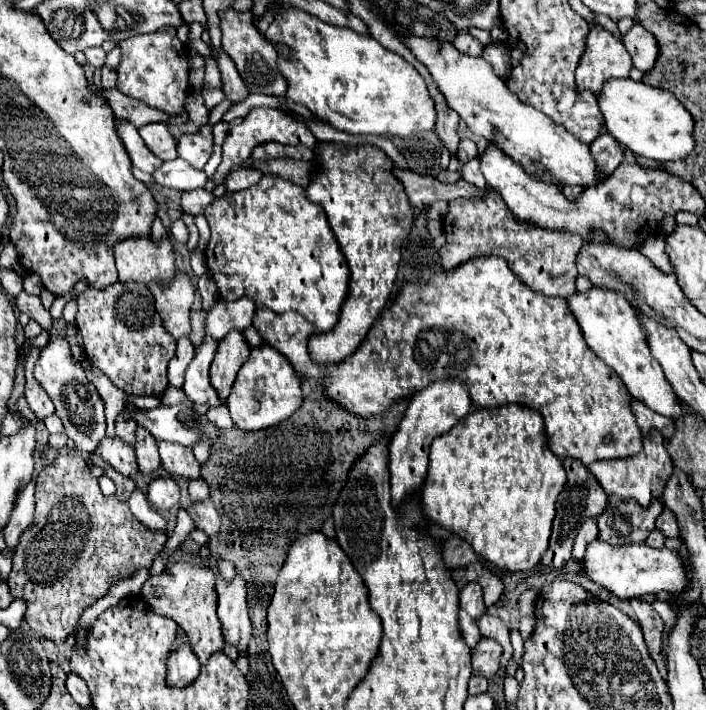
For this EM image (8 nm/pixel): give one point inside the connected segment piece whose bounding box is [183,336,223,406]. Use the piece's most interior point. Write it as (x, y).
(196, 386)

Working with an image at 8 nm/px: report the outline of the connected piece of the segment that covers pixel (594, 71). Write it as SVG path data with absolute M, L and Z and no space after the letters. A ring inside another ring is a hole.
M593 26L585 38L585 52L583 52L579 68L577 68L577 88L599 94L603 82L607 82L609 78L627 78L631 68L633 68L633 64L631 64L629 52L625 50L625 46L621 46L621 41L617 40L603 26Z

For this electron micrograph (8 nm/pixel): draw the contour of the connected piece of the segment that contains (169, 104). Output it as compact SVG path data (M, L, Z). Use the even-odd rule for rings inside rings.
M157 30L151 34L131 36L117 44L121 48L121 64L117 66L117 88L125 96L133 96L135 100L145 102L151 108L163 110L171 114L173 122L181 122L185 118L183 102L189 96L189 58L187 48L177 40L175 30Z

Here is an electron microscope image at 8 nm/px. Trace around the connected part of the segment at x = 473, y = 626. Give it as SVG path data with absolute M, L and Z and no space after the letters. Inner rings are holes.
M459 610L459 630L461 630L461 636L469 648L477 646L477 642L481 640L477 622L473 618L469 618L469 614L465 614L465 610Z

